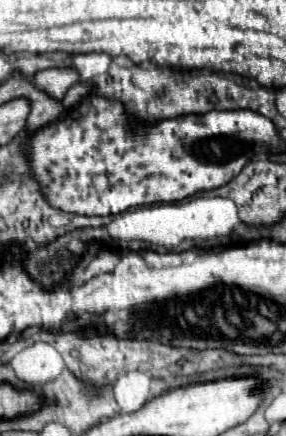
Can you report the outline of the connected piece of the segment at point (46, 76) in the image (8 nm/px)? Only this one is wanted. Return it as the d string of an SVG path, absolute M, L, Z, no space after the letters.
M47 68L33 74L33 84L57 102L61 102L67 90L79 82L83 80L75 68Z

